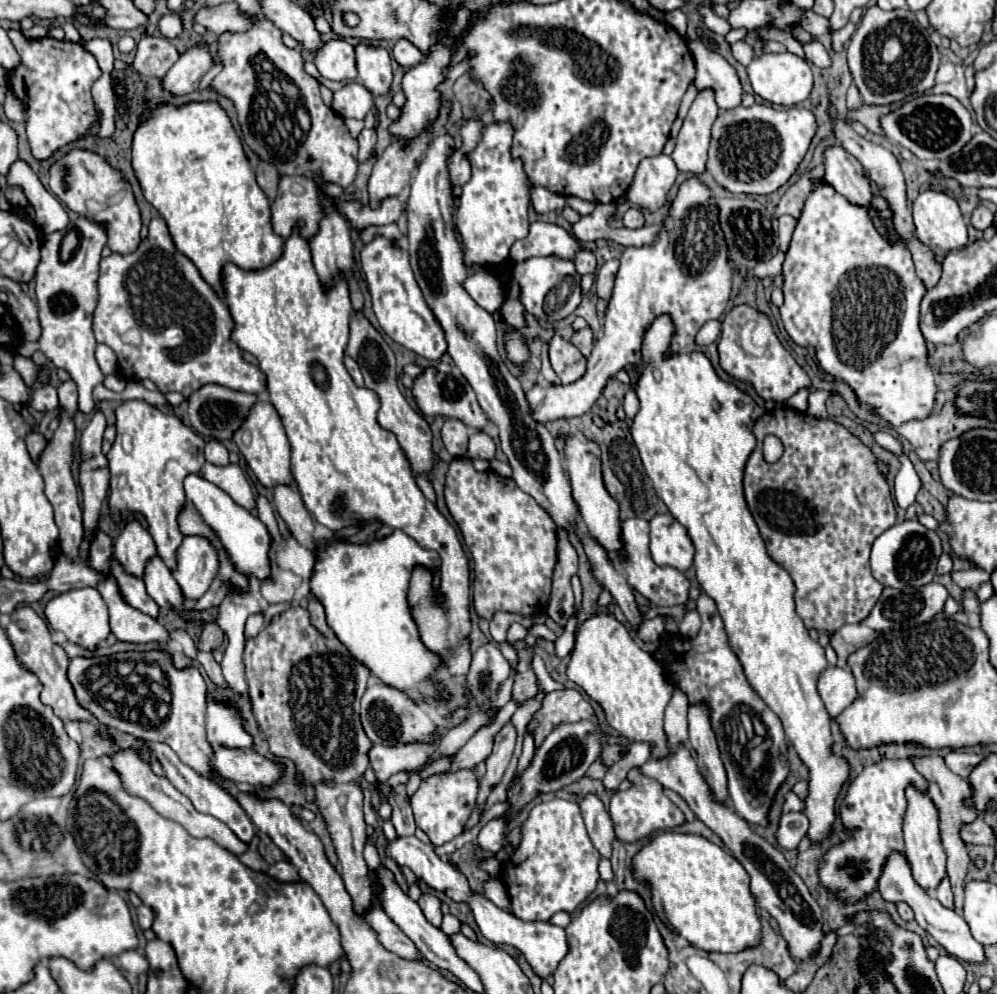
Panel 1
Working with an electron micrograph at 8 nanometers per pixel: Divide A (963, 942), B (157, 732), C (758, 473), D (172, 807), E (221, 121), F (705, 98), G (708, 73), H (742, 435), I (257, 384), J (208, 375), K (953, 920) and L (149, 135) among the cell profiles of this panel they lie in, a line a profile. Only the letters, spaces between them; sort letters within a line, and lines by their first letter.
A K
B
C
D
E L
F
G
H
I J

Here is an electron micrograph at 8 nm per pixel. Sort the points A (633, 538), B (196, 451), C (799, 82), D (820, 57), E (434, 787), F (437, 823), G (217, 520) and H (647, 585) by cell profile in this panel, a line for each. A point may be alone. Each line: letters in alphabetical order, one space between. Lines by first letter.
A H
B
C
D
E F
G

